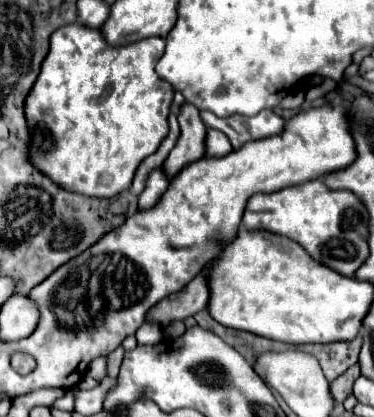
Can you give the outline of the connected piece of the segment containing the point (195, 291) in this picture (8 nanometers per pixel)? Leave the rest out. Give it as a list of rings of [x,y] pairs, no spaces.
[[[200,272],[180,292],[166,296],[166,300],[160,300],[154,308],[150,308],[148,318],[164,326],[170,320],[184,320],[186,316],[194,316],[196,312],[208,306],[208,300],[210,300],[208,278],[206,272]]]

